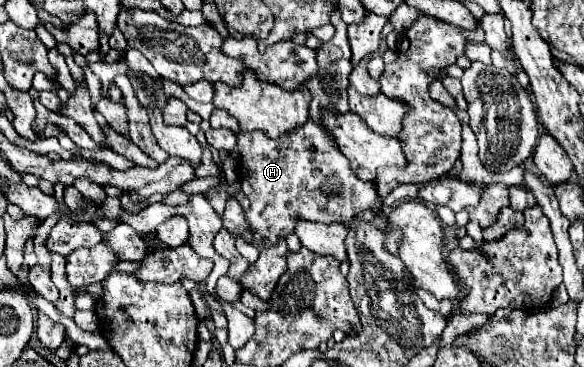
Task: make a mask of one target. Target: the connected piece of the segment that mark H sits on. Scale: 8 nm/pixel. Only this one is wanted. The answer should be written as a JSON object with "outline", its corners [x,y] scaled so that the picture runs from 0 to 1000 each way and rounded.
{"outline":[[[368,297],[361,313],[361,346],[365,351],[392,351],[406,368],[406,417],[409,417],[409,477],[413,477],[413,515],[416,526],[430,542],[430,569],[423,575],[423,602],[433,619],[433,668],[450,684],[454,673],[464,673],[467,662],[474,662],[474,651],[491,646],[495,635],[502,635],[505,608],[512,597],[526,597],[526,602],[543,602],[543,608],[594,608],[601,602],[601,591],[622,580],[622,575],[642,575],[642,580],[656,580],[652,575],[652,548],[646,537],[646,520],[639,510],[635,493],[618,493],[598,455],[598,439],[591,433],[591,422],[580,411],[577,390],[570,390],[570,379],[560,368],[557,346],[546,335],[536,335],[533,324],[474,373],[474,379],[461,379],[454,373],[447,357],[440,362],[420,362],[409,351],[409,335],[392,319],[385,302]]]}

